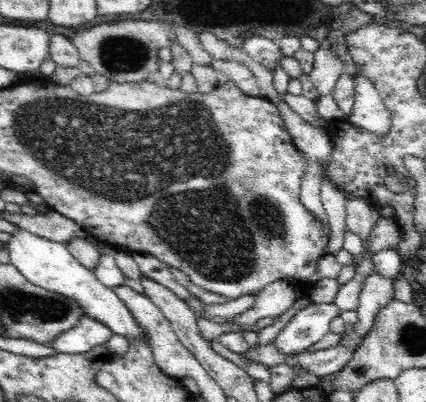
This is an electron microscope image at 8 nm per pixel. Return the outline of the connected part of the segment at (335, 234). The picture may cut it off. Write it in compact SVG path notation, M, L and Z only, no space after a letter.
M328 181L321 184L321 196L324 209L329 221L329 242L326 246L326 254L335 255L343 249L346 225L346 201L342 192L336 190Z

